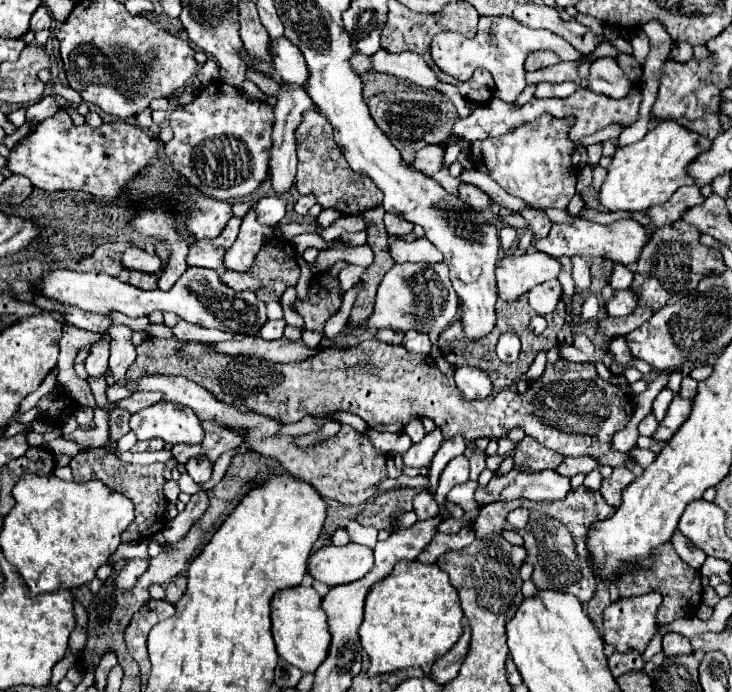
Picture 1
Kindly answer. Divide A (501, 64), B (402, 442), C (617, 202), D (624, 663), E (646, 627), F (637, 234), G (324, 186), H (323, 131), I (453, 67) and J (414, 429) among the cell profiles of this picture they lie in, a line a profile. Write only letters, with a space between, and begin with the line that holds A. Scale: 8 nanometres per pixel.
A I
B
C
D
E
F
G H
J

